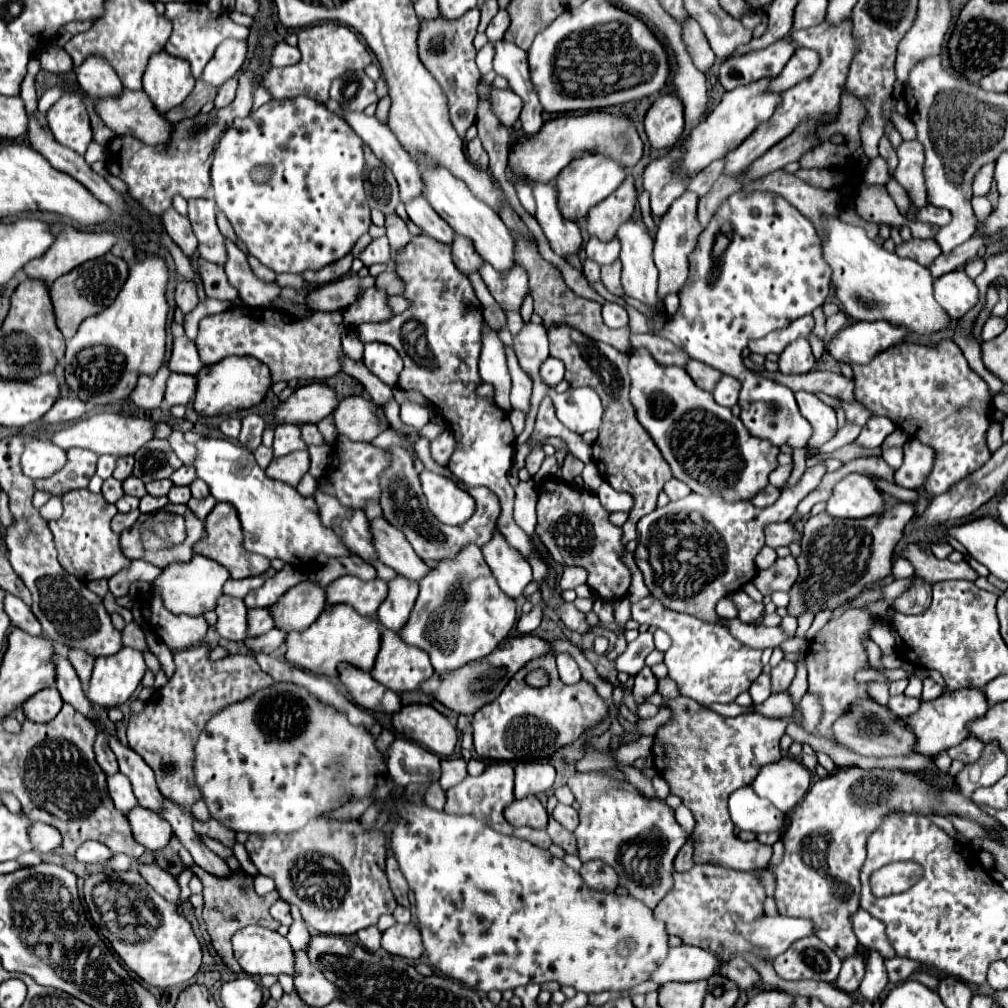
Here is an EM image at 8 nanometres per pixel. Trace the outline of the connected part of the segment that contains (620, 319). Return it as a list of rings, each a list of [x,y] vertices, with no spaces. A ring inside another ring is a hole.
[[[608,302],[602,306],[602,318],[610,328],[628,326],[628,312],[624,306],[620,306],[616,302]]]

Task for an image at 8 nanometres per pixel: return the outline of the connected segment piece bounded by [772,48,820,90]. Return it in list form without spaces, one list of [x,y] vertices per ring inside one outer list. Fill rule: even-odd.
[[[798,48],[790,58],[790,62],[780,72],[780,76],[776,76],[776,82],[772,82],[772,86],[776,86],[776,90],[788,90],[798,82],[808,80],[818,70],[818,66],[820,66],[820,54],[816,50]]]

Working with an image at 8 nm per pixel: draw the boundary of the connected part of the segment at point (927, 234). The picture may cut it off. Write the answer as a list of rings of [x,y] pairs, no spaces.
[[[910,220],[908,226],[912,230],[912,236],[916,236],[916,238],[934,238],[936,236],[936,230],[932,230],[932,226],[924,226],[916,220]]]

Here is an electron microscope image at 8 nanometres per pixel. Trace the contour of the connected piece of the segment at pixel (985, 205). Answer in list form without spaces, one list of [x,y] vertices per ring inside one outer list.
[[[974,197],[972,199],[972,207],[976,217],[980,222],[984,222],[993,211],[993,206],[987,197]]]

